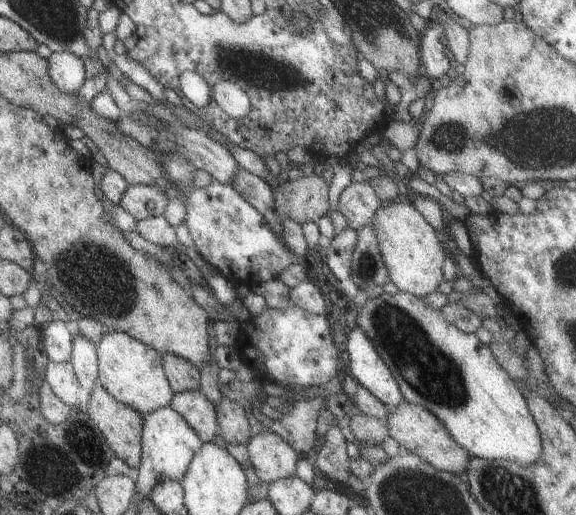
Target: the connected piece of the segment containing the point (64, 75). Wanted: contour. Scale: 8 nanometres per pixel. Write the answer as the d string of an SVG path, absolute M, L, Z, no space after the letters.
M52 52L47 59L48 73L62 93L76 94L86 81L86 65L72 52Z

